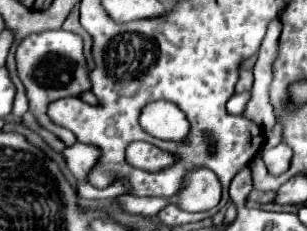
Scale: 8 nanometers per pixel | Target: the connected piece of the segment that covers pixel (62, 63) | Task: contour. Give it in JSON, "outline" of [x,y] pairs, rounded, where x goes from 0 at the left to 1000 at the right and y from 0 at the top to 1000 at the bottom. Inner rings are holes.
{"outline":[[[140,134],[121,152],[94,152],[68,177],[68,195],[55,212],[55,299],[62,299],[68,351],[88,385],[94,472],[107,481],[107,498],[127,515],[127,532],[147,558],[160,558],[186,593],[199,593],[218,632],[238,628],[251,610],[251,593],[225,558],[186,550],[160,515],[153,463],[166,437],[186,437],[199,420],[251,420],[296,385],[296,359],[290,359],[296,299],[283,281],[283,247],[270,221],[270,169],[225,134]]]}

